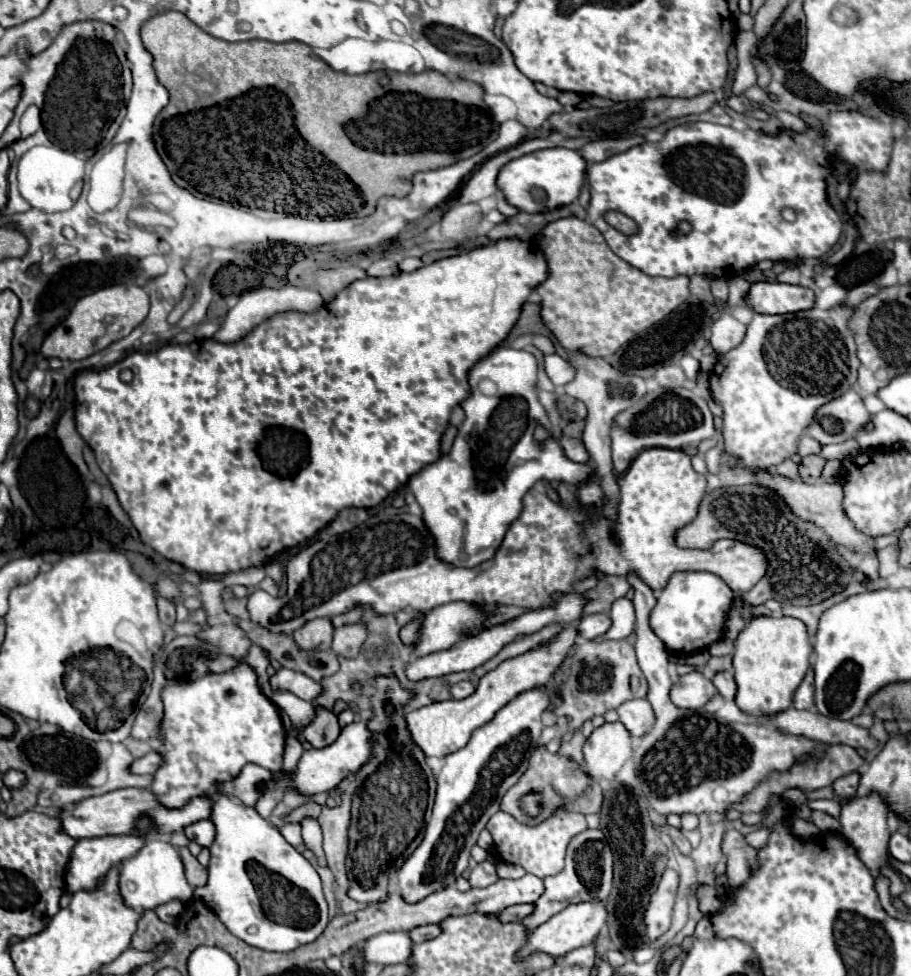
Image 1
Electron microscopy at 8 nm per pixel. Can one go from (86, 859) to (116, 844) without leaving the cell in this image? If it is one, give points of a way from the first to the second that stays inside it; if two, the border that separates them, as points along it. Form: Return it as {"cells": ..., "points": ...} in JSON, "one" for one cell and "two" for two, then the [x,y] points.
{"cells":"one","points":[[100,853]]}

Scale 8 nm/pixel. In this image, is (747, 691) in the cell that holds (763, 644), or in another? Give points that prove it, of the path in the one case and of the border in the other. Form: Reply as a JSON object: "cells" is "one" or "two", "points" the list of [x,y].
{"cells":"one","points":[[745,690]]}

